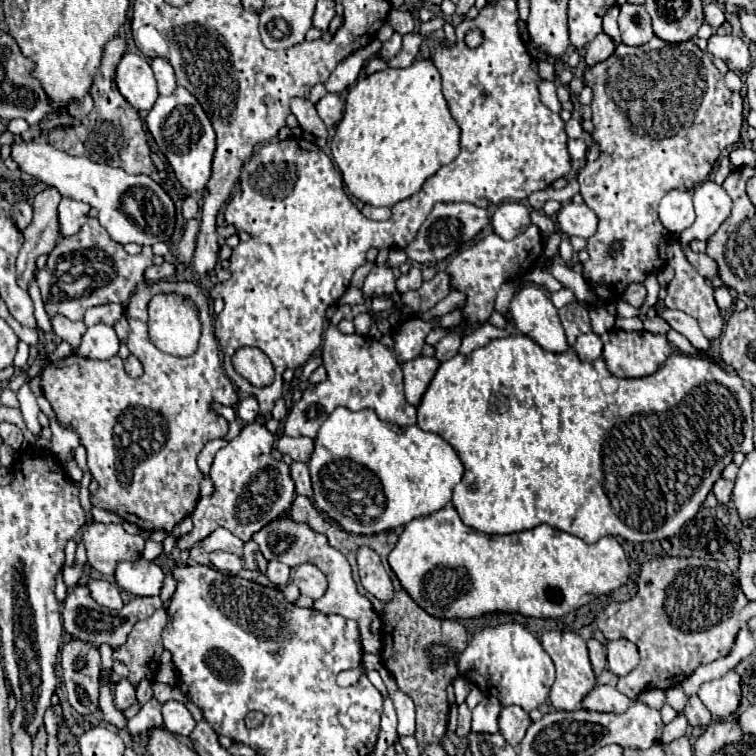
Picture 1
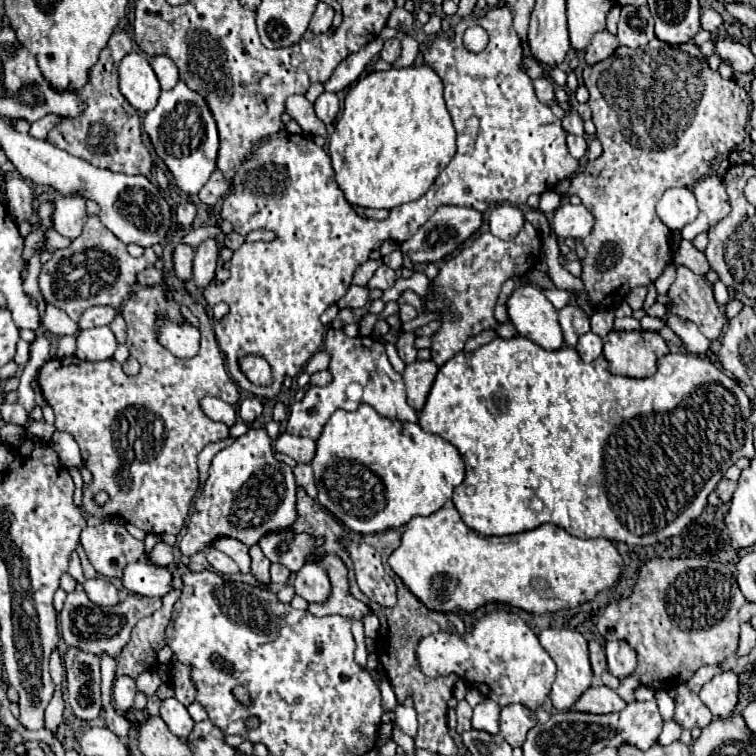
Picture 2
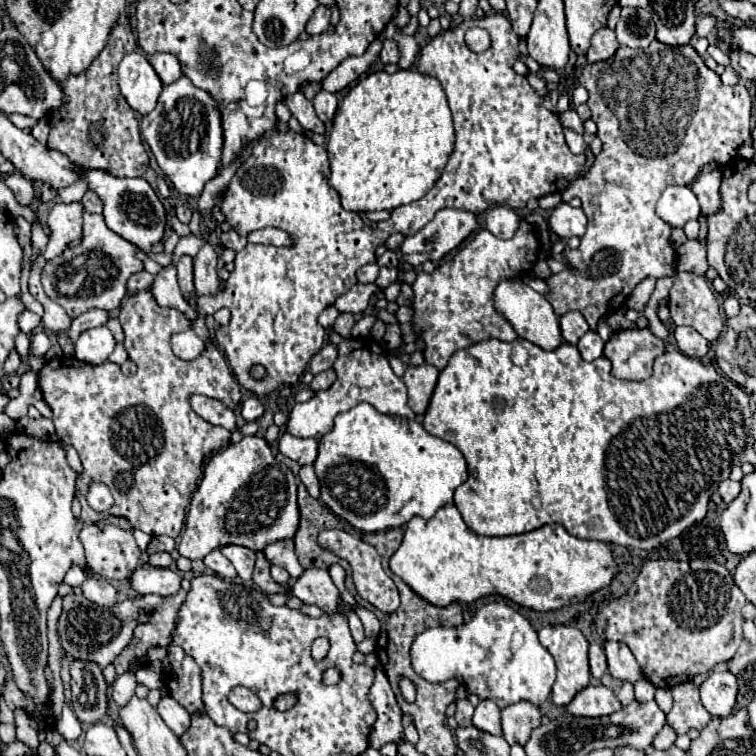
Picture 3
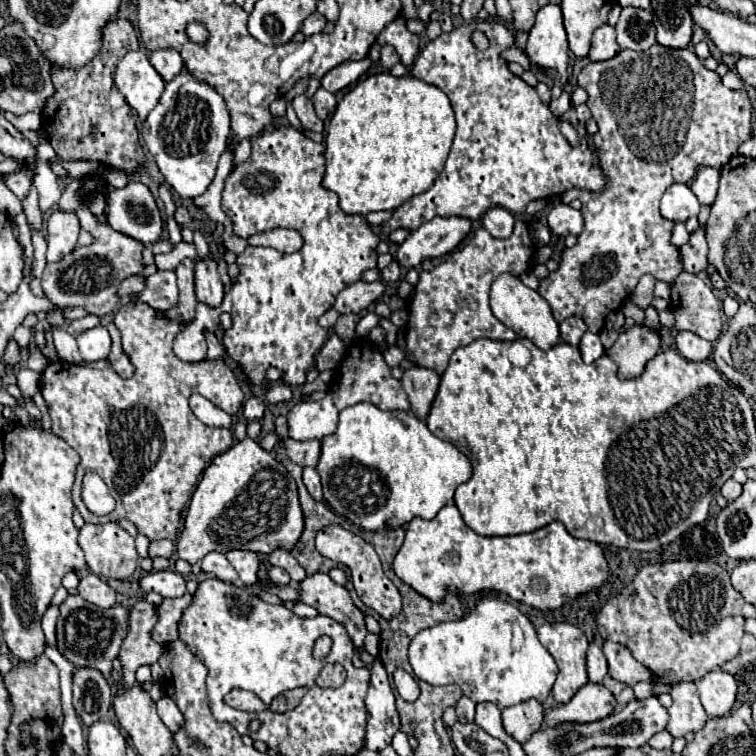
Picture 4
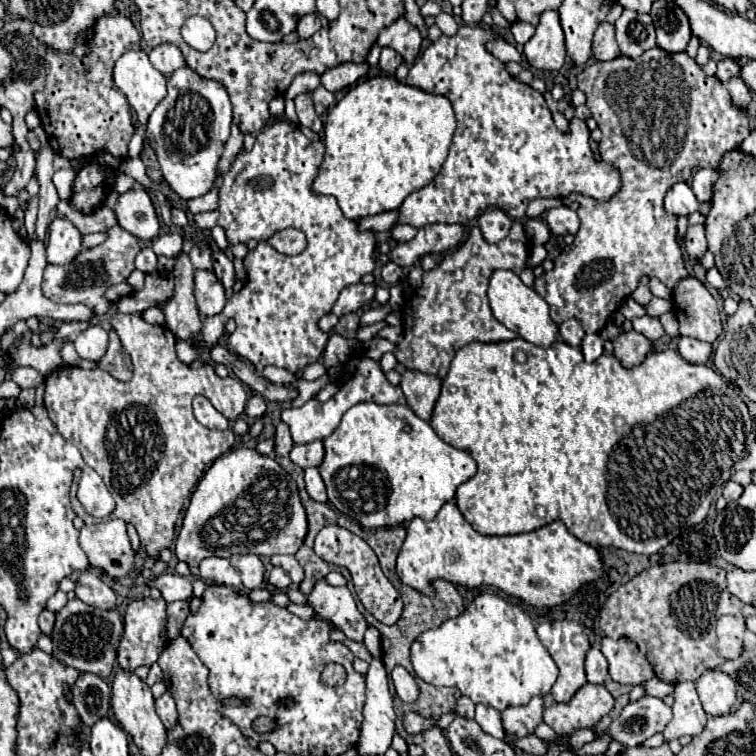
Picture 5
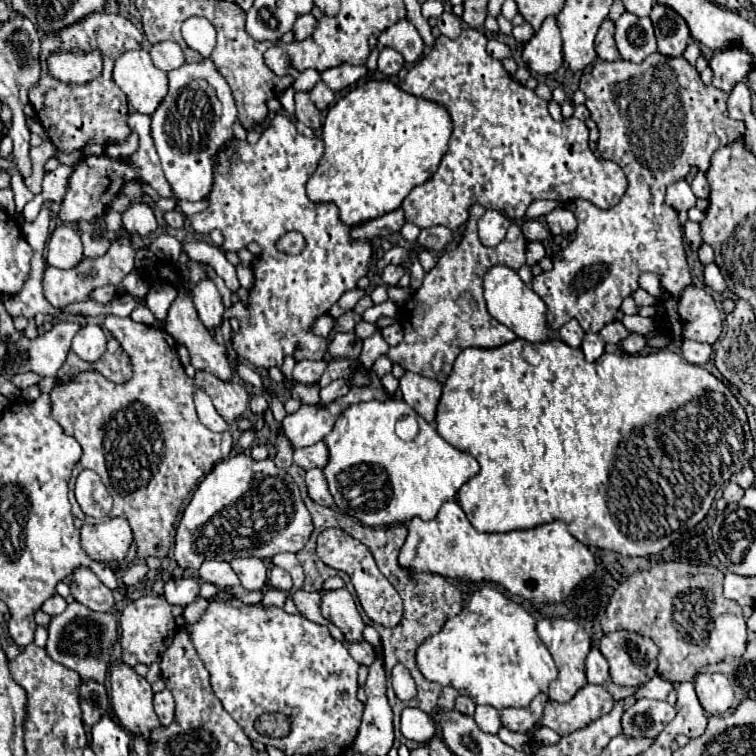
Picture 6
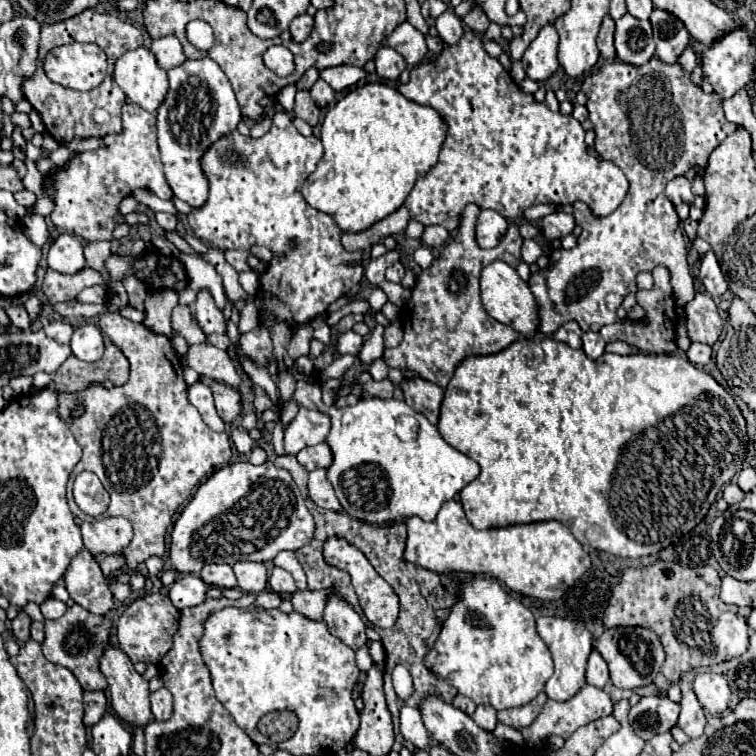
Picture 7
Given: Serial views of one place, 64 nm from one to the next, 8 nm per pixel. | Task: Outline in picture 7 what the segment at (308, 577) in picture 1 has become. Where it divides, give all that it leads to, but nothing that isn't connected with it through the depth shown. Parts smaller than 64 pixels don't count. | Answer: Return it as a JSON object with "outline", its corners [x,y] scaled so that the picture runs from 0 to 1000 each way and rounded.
{"outline":[[[439,786],[431,794],[429,804],[429,823],[434,825],[437,836],[447,841],[458,854],[466,860],[474,860],[487,849],[484,844],[484,828],[474,810],[466,804],[460,794],[455,794],[450,786]]]}

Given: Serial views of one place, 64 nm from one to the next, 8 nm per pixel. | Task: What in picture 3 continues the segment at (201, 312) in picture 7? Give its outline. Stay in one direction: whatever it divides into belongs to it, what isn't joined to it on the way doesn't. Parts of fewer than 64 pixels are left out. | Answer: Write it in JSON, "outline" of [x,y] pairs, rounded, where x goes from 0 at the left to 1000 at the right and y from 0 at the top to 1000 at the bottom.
{"outline":[[[270,323],[265,333],[257,339],[257,381],[259,389],[283,389],[291,378],[288,362],[286,362],[286,344],[288,336],[280,323]]]}

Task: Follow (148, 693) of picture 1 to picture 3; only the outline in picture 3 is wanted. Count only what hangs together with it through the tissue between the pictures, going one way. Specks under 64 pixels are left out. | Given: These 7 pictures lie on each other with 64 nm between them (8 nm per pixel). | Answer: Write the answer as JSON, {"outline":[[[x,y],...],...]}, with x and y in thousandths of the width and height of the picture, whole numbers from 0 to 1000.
{"outline":[[[188,881],[183,889],[180,889],[180,899],[183,905],[190,905],[196,913],[206,913],[206,910],[214,910],[217,907],[217,897],[212,892],[206,892],[201,884],[196,881]]]}

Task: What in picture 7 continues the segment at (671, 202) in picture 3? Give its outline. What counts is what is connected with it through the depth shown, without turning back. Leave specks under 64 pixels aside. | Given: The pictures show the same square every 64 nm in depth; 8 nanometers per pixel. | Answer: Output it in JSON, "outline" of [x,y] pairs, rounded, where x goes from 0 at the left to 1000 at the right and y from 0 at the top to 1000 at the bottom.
{"outline":[[[897,233],[897,235],[886,238],[886,241],[881,243],[881,262],[884,262],[892,272],[894,272],[894,270],[902,270],[902,267],[915,270],[915,267],[918,267],[918,257],[915,257],[915,251],[913,251],[910,235]]]}

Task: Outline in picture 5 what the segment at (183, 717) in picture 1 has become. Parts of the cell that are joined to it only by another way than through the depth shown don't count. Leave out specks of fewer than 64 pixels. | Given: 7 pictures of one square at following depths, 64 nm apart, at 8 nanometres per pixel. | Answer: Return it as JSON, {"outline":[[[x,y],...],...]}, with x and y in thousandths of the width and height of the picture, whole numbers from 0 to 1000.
{"outline":[[[220,915],[214,918],[212,923],[206,923],[206,942],[214,952],[214,958],[228,966],[233,958],[235,958],[235,942],[233,942],[233,931],[230,931],[230,923]]]}

